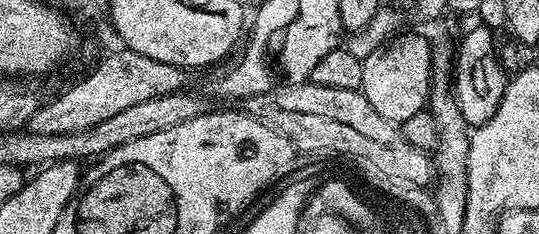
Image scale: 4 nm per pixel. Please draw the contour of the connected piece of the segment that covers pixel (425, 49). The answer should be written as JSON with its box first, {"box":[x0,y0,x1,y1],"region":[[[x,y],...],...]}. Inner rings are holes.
{"box":[360,32,433,125],"region":[[[402,32],[385,41],[362,64],[360,91],[377,114],[397,125],[421,112],[430,97],[433,46],[423,35],[409,33]]]}

